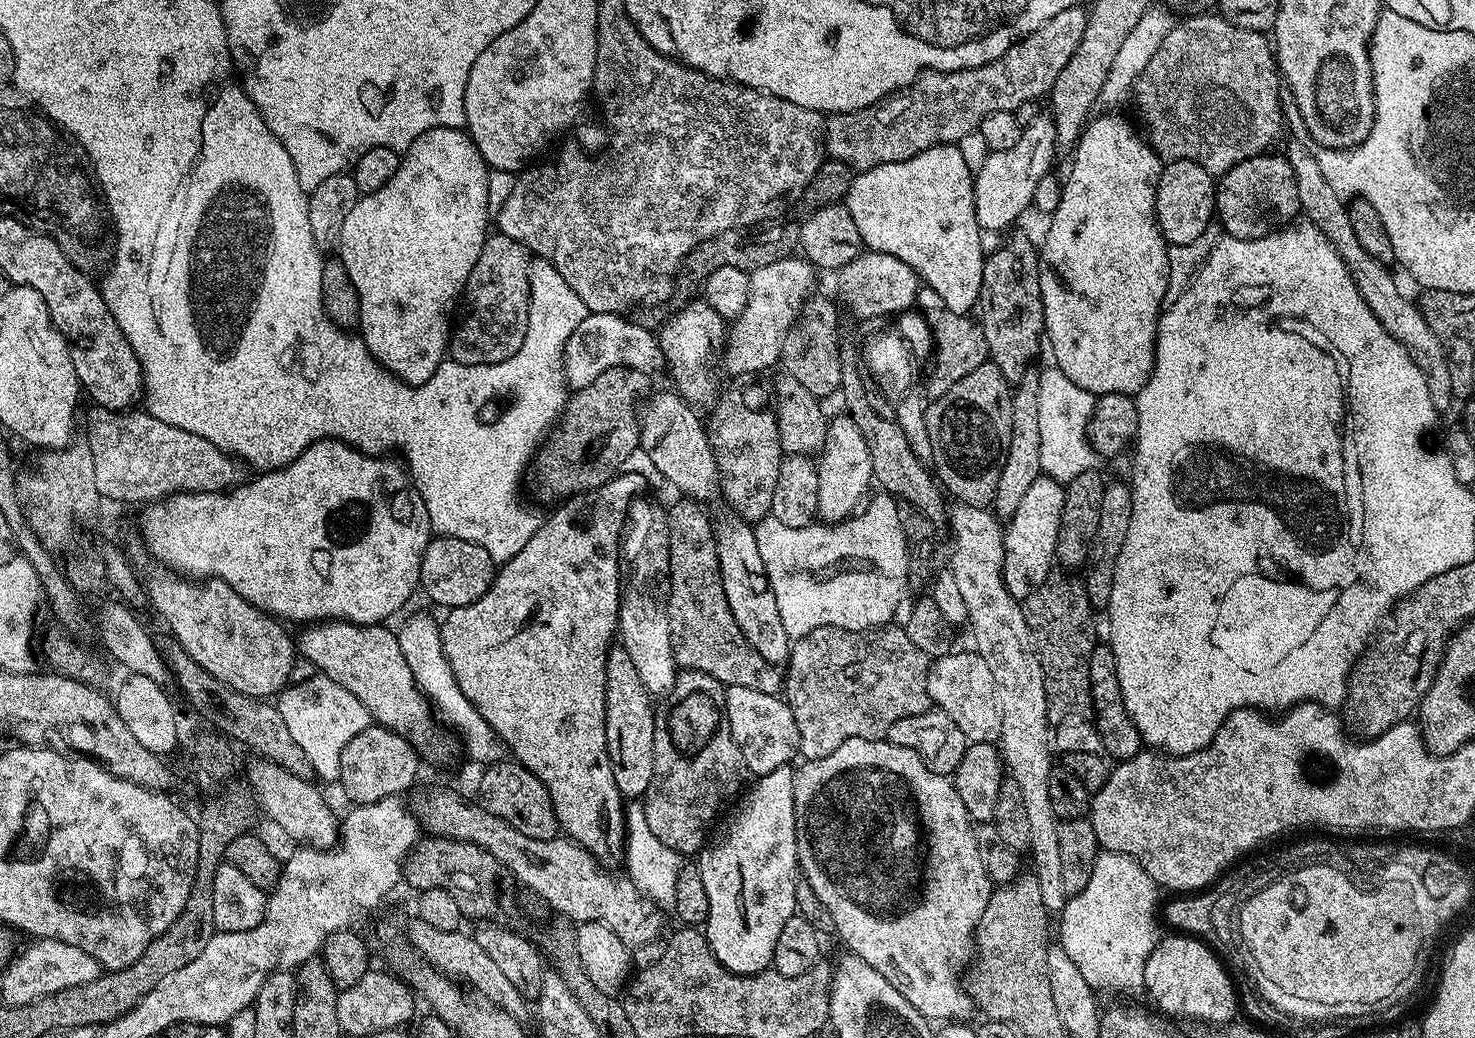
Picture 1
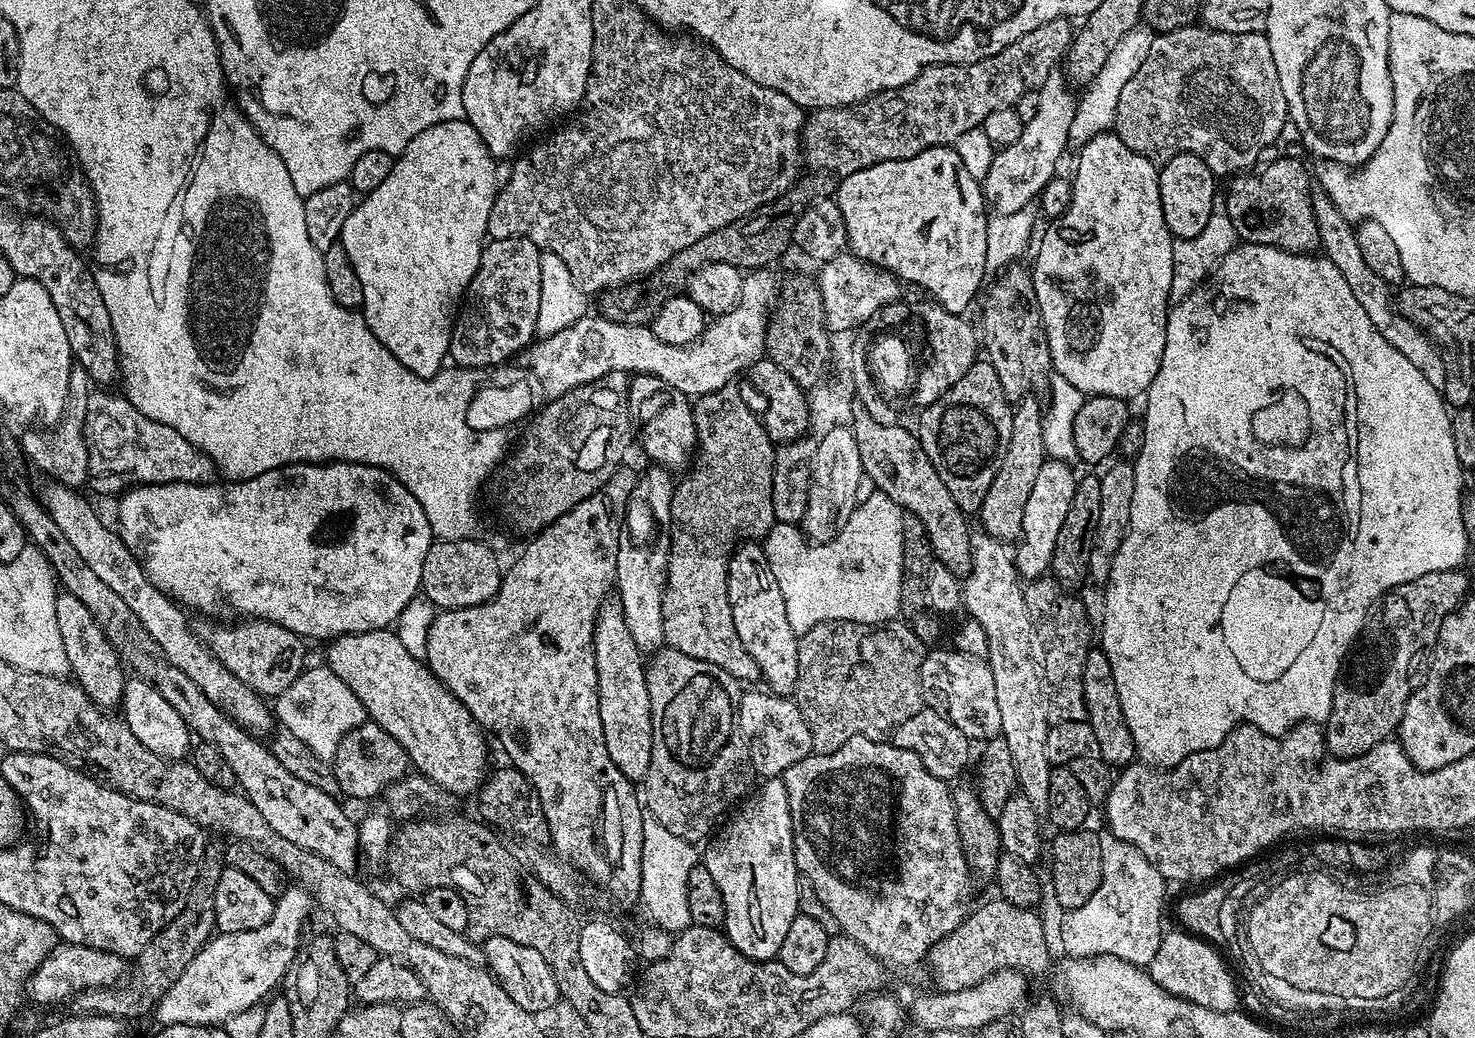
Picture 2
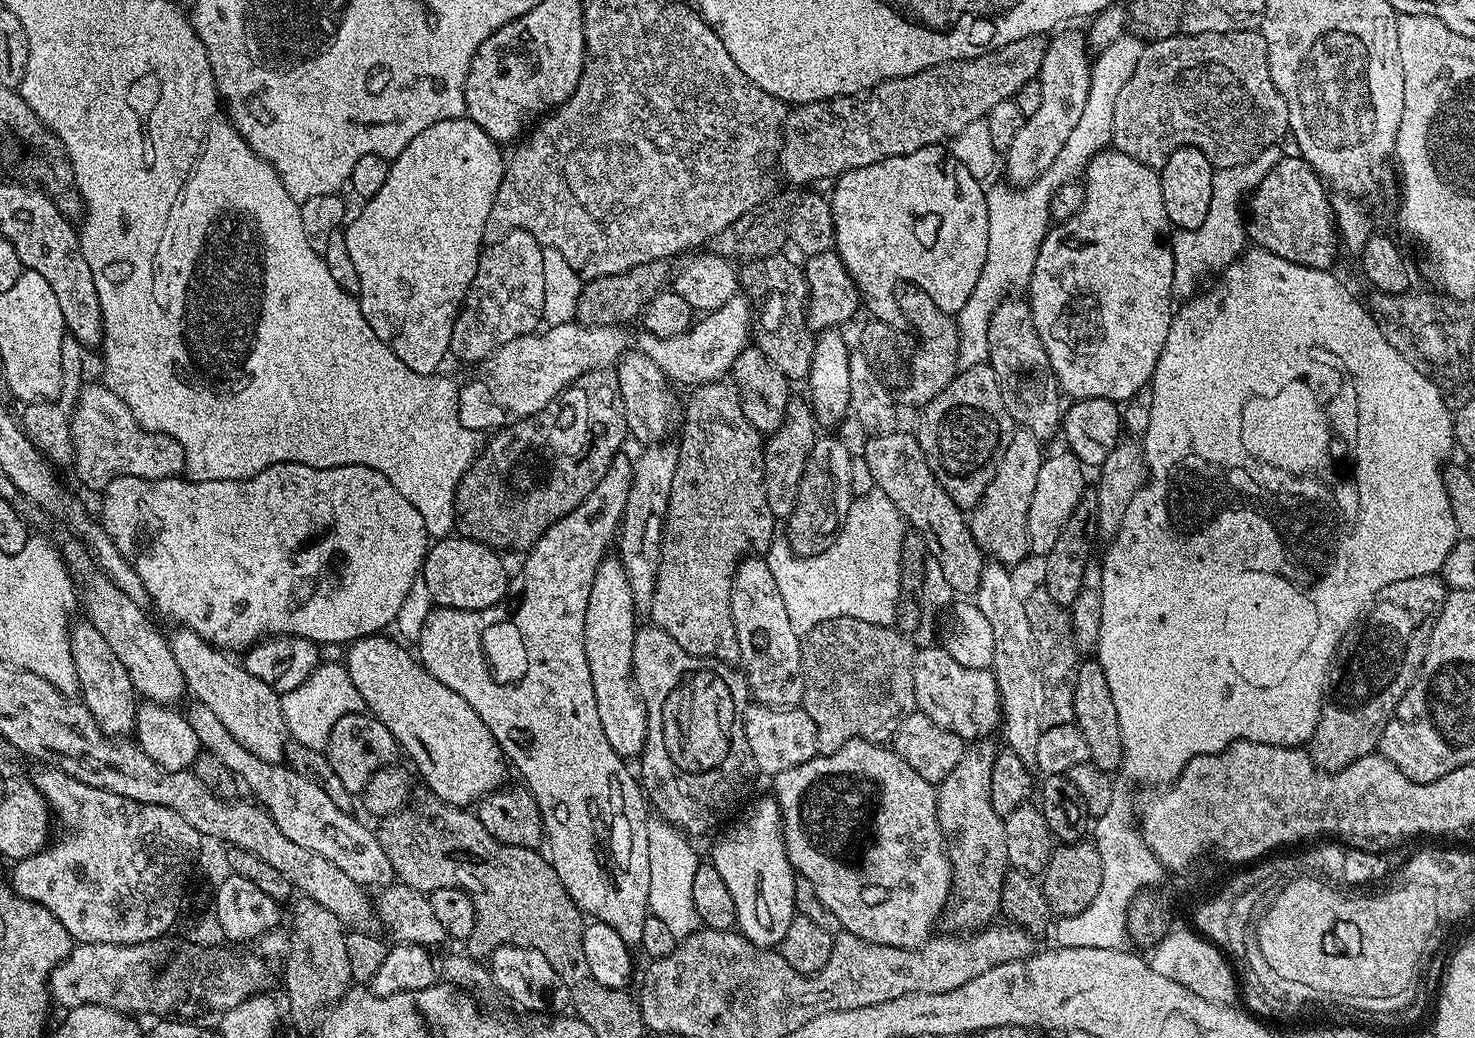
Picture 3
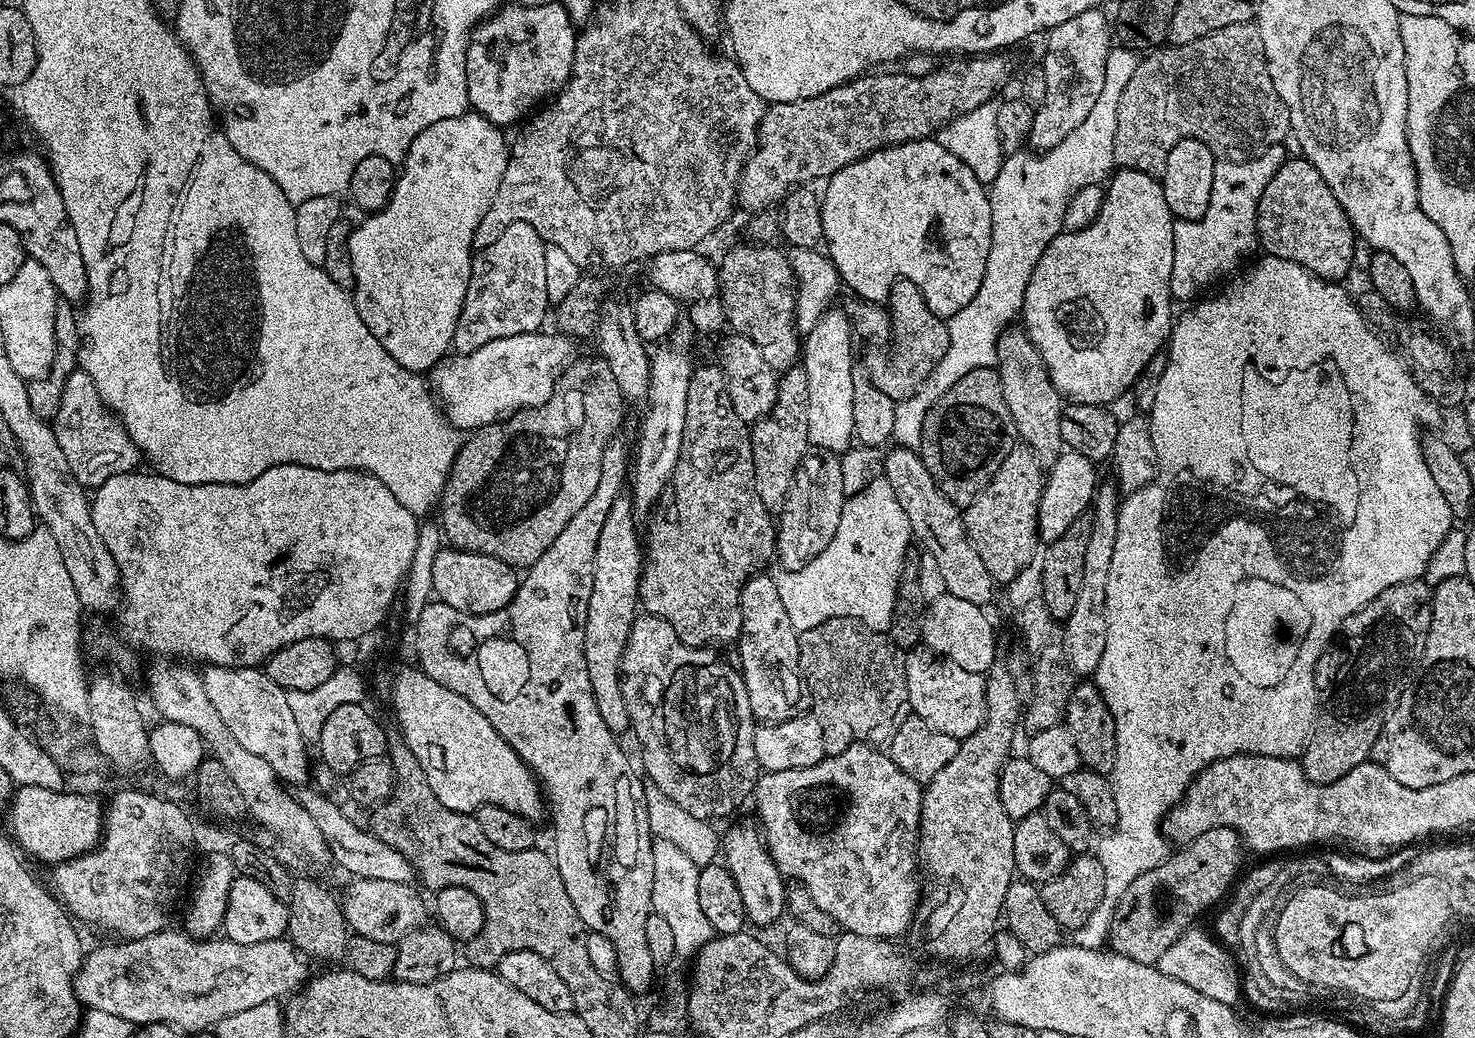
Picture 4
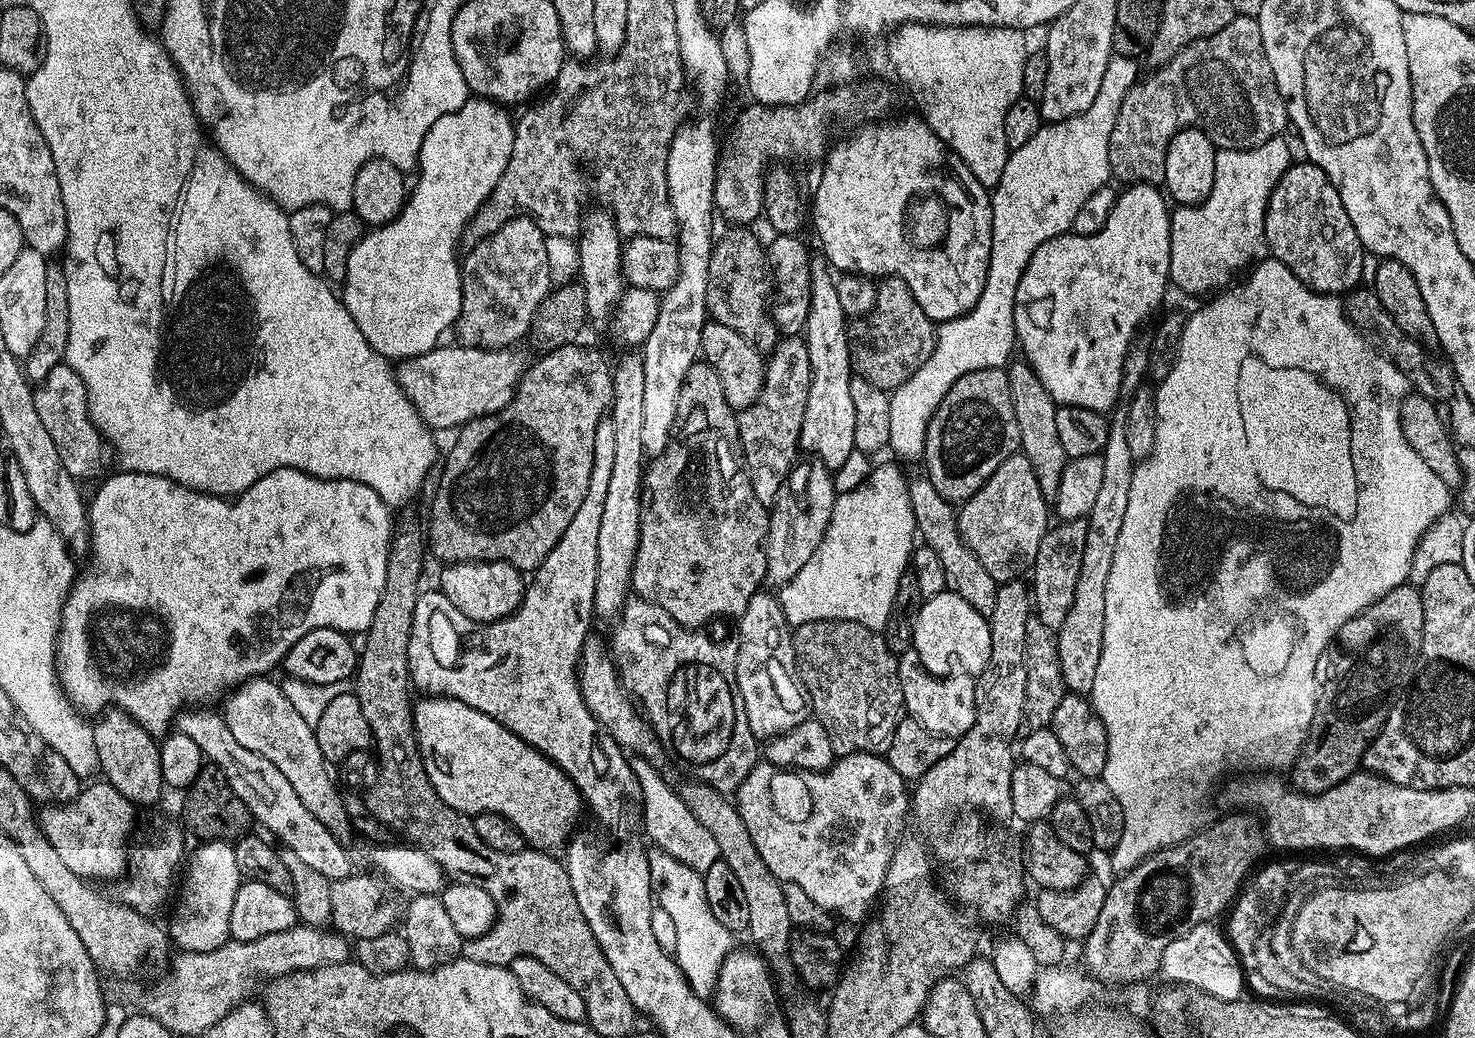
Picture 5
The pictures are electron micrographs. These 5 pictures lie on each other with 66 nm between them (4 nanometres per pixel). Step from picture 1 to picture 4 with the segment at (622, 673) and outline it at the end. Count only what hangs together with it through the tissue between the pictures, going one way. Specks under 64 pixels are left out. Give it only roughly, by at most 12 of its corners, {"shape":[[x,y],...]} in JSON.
{"shape":[[632,497],[594,554],[584,657],[598,714],[629,731],[620,663],[638,615],[642,540]]}

